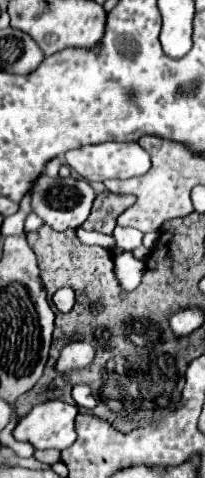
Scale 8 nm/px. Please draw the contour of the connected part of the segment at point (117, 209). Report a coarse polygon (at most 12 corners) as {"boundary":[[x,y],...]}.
{"boundary":[[97,194],[83,228],[111,234],[135,196]]}

